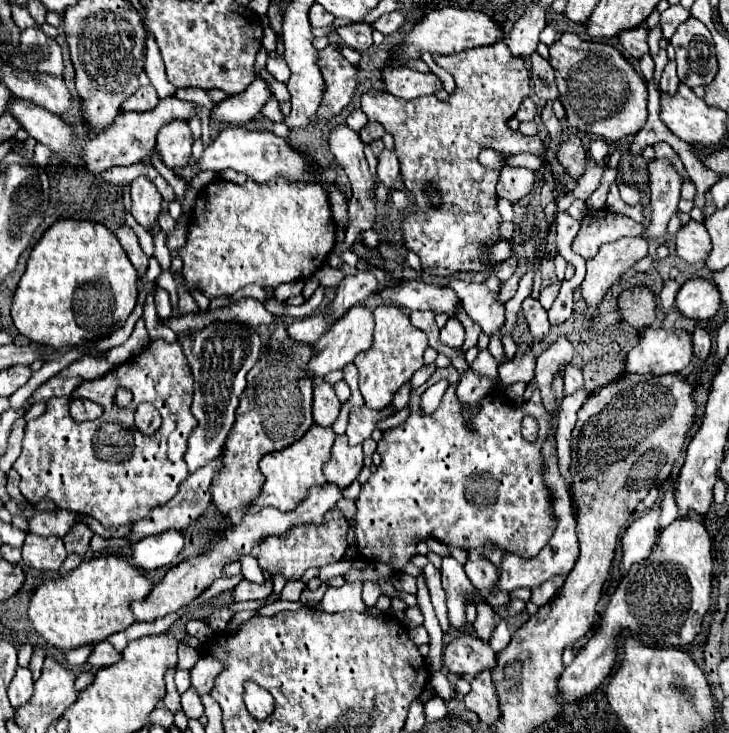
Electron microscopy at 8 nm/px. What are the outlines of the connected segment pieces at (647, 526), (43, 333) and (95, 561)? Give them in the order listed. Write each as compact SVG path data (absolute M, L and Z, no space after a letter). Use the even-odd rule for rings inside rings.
M651 508L645 516L633 520L629 528L623 534L621 546L623 546L623 572L629 572L633 562L645 560L659 536L659 508Z
M61 218L43 232L41 240L31 250L27 268L13 294L11 318L19 334L37 344L61 348L67 344L79 346L85 342L93 342L103 336L109 336L115 328L125 324L127 316L137 304L135 282L137 270L133 268L123 246L107 226L91 220L75 222L69 218Z
M107 554L85 560L71 574L49 580L37 588L29 602L29 620L35 632L59 650L73 650L105 640L107 636L125 630L135 622L129 604L143 600L153 584L145 572L131 566L127 560Z

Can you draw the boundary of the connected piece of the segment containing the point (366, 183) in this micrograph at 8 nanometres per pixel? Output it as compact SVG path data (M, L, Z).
M339 124L335 128L331 128L329 132L329 150L331 154L335 156L335 160L339 162L339 166L345 170L345 174L349 176L349 182L351 182L351 198L347 202L347 212L349 212L349 224L347 224L347 230L345 233L345 239L343 242L338 242L333 248L333 253L342 254L348 250L358 234L362 230L369 230L373 226L373 220L375 220L375 196L373 196L373 178L367 170L367 162L365 162L365 154L363 154L363 148L365 144L361 142L359 134L355 130L351 130L349 126L345 124Z

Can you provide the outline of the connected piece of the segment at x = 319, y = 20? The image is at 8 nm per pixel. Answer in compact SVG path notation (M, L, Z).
M313 4L311 10L309 10L309 20L311 20L311 26L331 26L333 24L333 16L329 12L325 12L325 8L321 8L321 4Z

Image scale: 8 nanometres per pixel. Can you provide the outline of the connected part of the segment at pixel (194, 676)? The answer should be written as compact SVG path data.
M211 656L199 658L199 662L189 670L189 674L191 674L191 688L199 696L209 694L211 688L213 688L213 680L221 672L221 668L223 668L223 664L217 658L211 658Z

